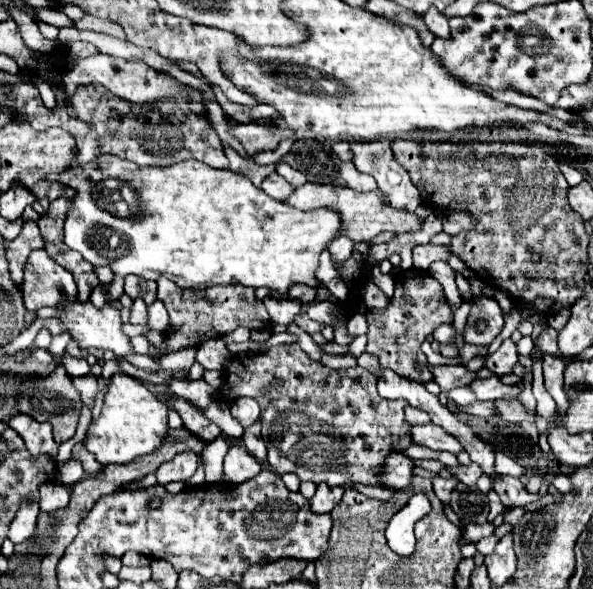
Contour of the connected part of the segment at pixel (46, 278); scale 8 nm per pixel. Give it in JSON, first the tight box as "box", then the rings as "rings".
{"box":[22,249,78,313],"rings":[[[36,249],[30,253],[24,267],[22,295],[26,309],[34,313],[36,309],[46,305],[72,305],[78,291],[72,275],[64,267],[54,263],[44,249]]]}

